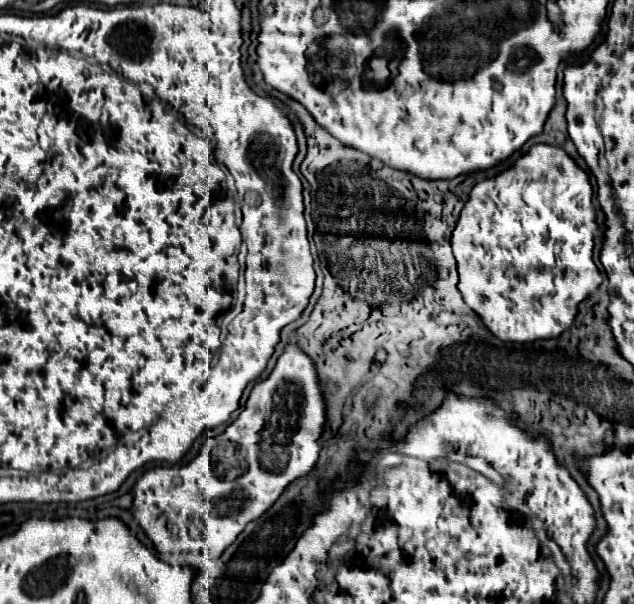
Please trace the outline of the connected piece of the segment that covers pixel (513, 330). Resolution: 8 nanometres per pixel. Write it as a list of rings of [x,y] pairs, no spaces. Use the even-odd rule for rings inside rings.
[[[533,145],[529,149],[529,153],[519,157],[511,169],[499,173],[497,177],[477,183],[473,187],[473,191],[469,193],[469,201],[465,203],[461,217],[457,221],[457,227],[453,231],[453,237],[451,237],[451,247],[453,247],[453,255],[457,259],[457,269],[459,269],[459,291],[463,297],[469,297],[467,299],[469,307],[483,319],[487,329],[491,329],[491,333],[495,337],[499,337],[501,341],[531,343],[531,341],[539,341],[539,339],[555,339],[567,327],[571,327],[575,323],[575,317],[579,311],[577,305],[583,299],[587,299],[591,293],[595,293],[605,278],[605,274],[601,273],[597,269],[597,265],[593,263],[593,231],[595,229],[597,229],[597,213],[595,213],[595,205],[593,205],[593,187],[589,183],[589,175],[561,147]]]

